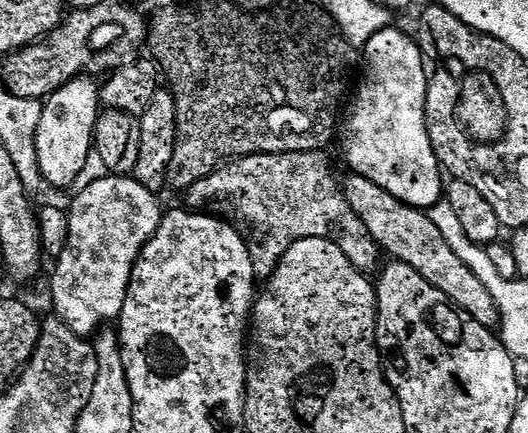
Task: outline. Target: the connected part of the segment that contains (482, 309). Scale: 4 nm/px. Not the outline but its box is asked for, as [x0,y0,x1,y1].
[343,174,499,328]

